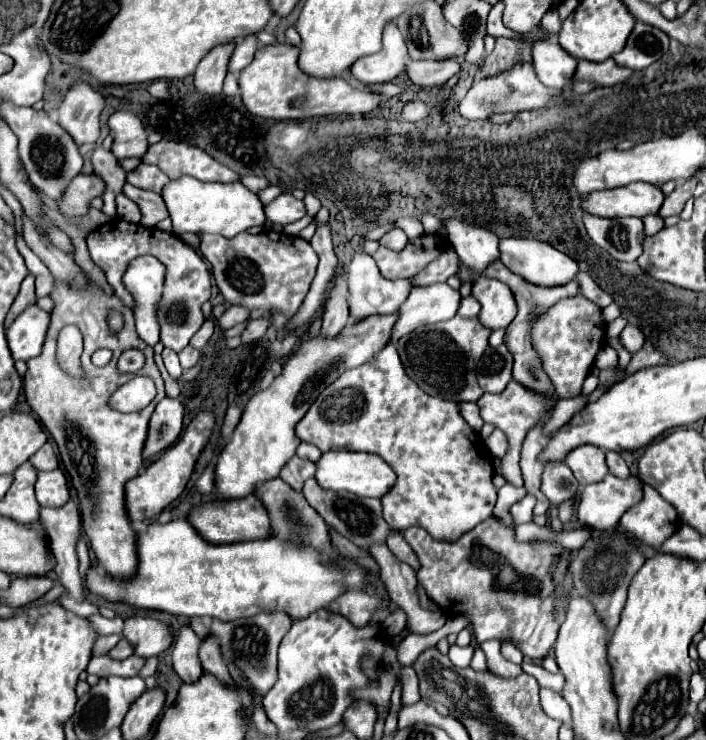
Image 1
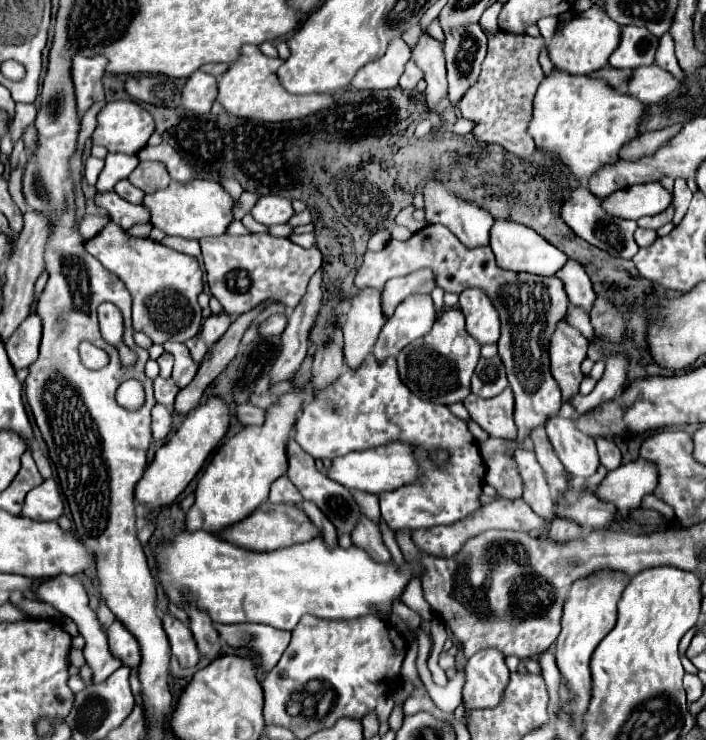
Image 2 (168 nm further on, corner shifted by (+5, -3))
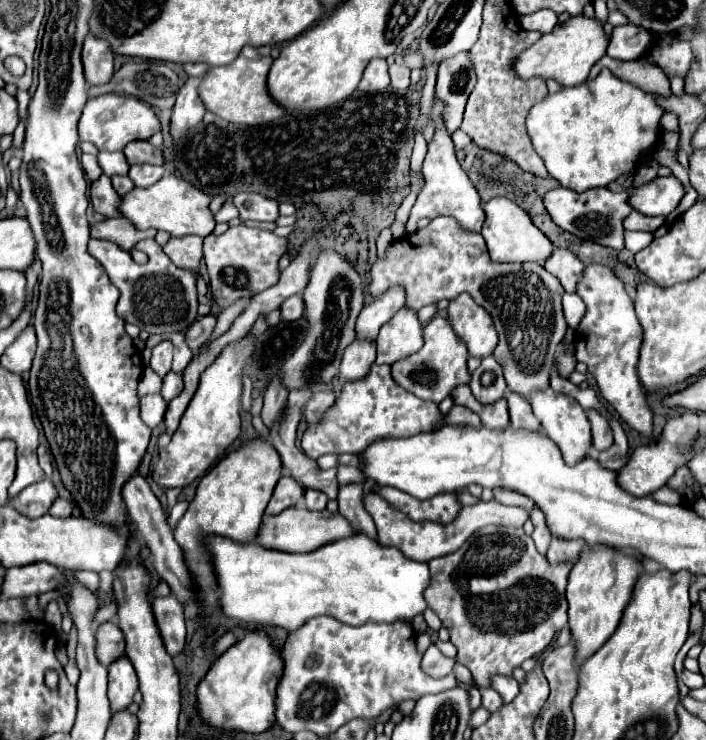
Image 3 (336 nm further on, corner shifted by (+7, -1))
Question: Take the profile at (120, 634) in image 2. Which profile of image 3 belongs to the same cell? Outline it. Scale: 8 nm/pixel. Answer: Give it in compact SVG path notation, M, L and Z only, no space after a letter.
M102 623L96 629L96 657L102 665L110 665L110 661L116 661L124 655L124 635L118 625L114 623Z

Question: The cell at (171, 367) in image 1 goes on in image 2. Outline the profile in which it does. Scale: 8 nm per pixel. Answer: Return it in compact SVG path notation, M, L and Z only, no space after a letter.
M162 353L158 357L158 365L160 365L160 375L162 377L170 377L172 375L172 365L174 365L174 357L170 353Z

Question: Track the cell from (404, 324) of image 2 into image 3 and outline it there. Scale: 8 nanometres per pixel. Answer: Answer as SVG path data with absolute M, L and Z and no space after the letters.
M402 307L388 323L382 325L376 339L376 365L394 365L422 347L422 325L416 311Z

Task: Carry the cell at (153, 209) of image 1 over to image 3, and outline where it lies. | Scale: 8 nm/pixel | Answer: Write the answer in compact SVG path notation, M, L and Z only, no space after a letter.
M114 175L112 177L112 185L114 185L118 195L126 195L126 193L130 193L134 189L132 179L130 177L122 177L122 175Z

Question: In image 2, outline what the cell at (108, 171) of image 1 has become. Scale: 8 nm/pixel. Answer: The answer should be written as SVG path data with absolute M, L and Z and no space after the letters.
M88 157L84 167L86 167L86 181L90 185L94 185L96 179L98 179L98 175L100 175L100 171L104 169L104 161L102 159L96 159L96 157Z

